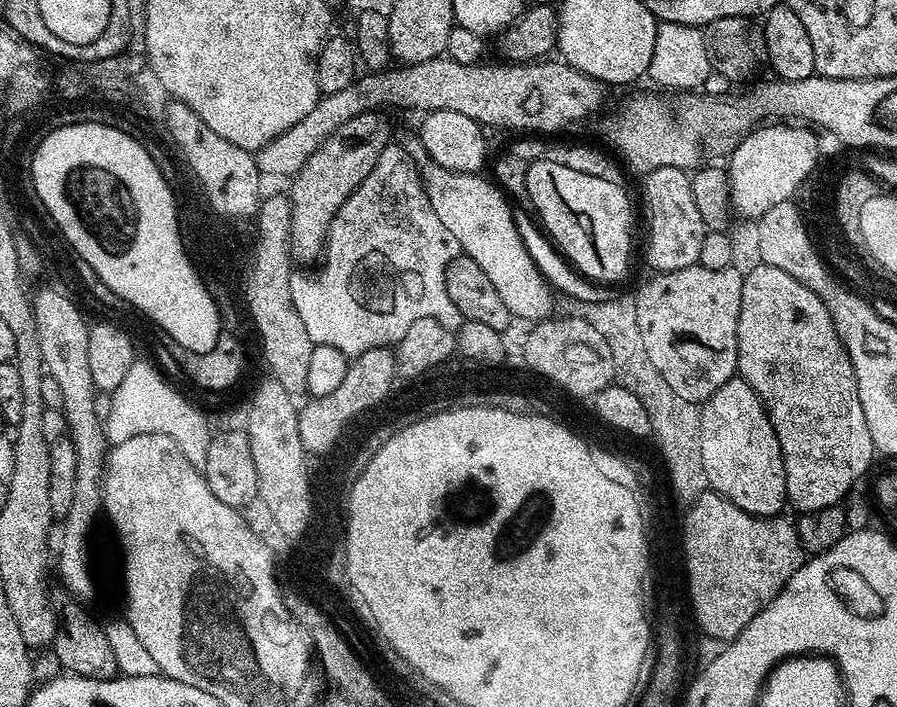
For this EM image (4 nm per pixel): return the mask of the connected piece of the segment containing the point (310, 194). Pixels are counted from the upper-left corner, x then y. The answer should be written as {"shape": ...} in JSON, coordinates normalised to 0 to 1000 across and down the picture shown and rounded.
{"shape":[[[411,156],[390,167],[332,240],[332,246],[324,250],[326,308],[323,313],[323,362],[331,375],[348,373],[358,366],[366,344],[366,327],[377,303],[377,297],[395,274],[395,269],[417,240],[417,235],[426,212],[434,208],[433,191],[437,181],[433,170],[419,156]]]}

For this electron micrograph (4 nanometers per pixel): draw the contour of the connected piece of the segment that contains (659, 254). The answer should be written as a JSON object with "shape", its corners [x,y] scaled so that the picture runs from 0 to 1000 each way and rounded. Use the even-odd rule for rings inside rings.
{"shape":[[[761,238],[726,239],[727,245],[718,255],[718,300],[722,304],[722,368],[731,385],[760,382],[777,372],[783,354],[783,337],[787,327],[783,314],[783,303],[778,303],[778,291],[774,291],[770,248]]]}

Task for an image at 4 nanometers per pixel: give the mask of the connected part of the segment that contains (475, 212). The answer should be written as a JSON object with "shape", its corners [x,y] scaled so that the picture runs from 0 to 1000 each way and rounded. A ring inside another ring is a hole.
{"shape":[[[478,225],[472,231],[467,239],[477,284],[493,320],[497,320],[497,325],[511,337],[514,358],[528,365],[528,371],[537,376],[542,393],[551,399],[551,410],[555,410],[572,448],[581,447],[594,455],[612,451],[620,430],[615,420],[618,407],[588,356],[575,322],[572,296],[566,294],[563,273],[547,253],[538,255],[538,248],[503,243]]]}

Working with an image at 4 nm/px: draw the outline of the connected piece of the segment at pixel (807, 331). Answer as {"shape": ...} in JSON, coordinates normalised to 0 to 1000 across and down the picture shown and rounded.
{"shape":[[[851,371],[835,378],[828,386],[829,403],[827,405],[827,433],[823,450],[823,495],[821,496],[821,518],[824,530],[842,552],[852,571],[852,581],[855,583],[863,608],[867,614],[867,625],[874,649],[876,665],[876,693],[878,694],[878,713],[889,719],[889,726],[912,724],[921,717],[930,717],[940,709],[941,703],[960,683],[959,678],[968,668],[972,656],[974,635],[970,620],[970,603],[965,603],[965,586],[961,586],[961,569],[957,563],[957,540],[952,535],[952,518],[948,512],[945,498],[938,489],[936,474],[930,464],[930,455],[925,450],[925,438],[890,393],[881,393],[876,382],[867,382],[863,376]]]}

